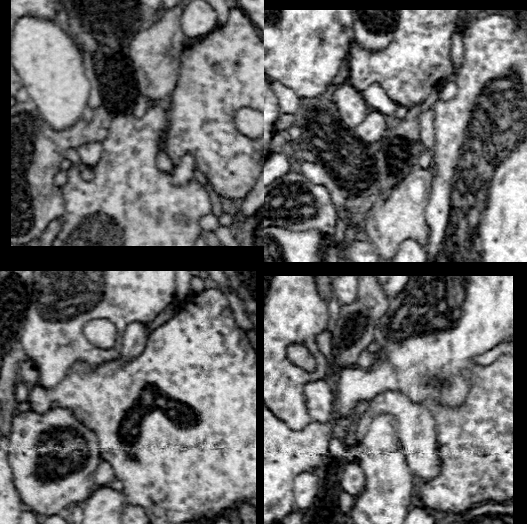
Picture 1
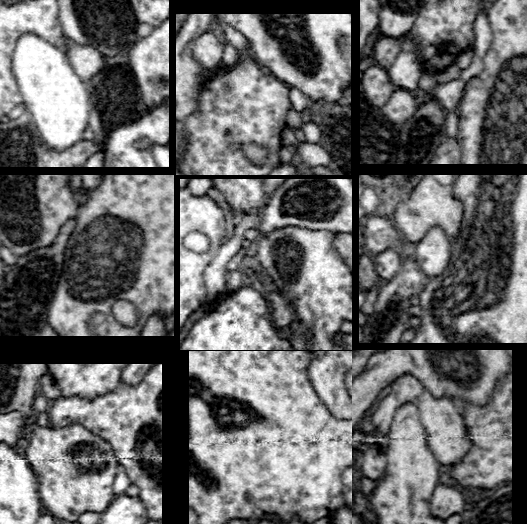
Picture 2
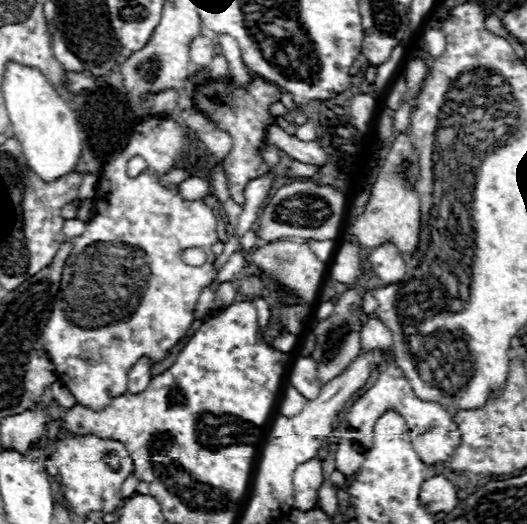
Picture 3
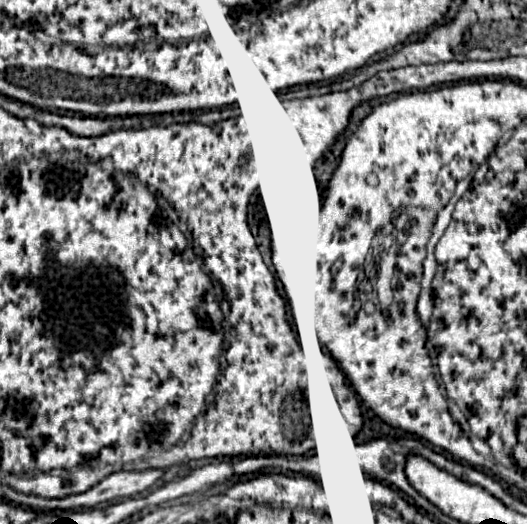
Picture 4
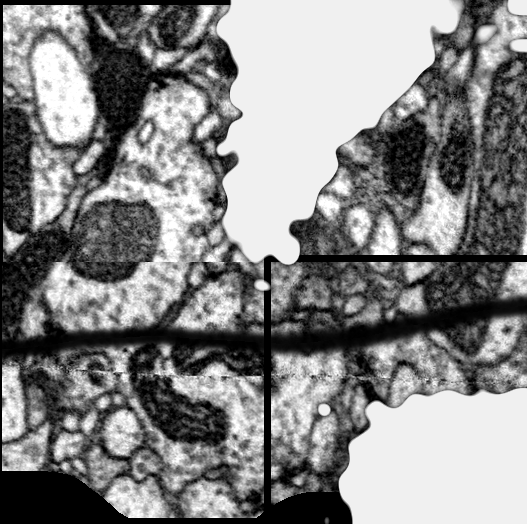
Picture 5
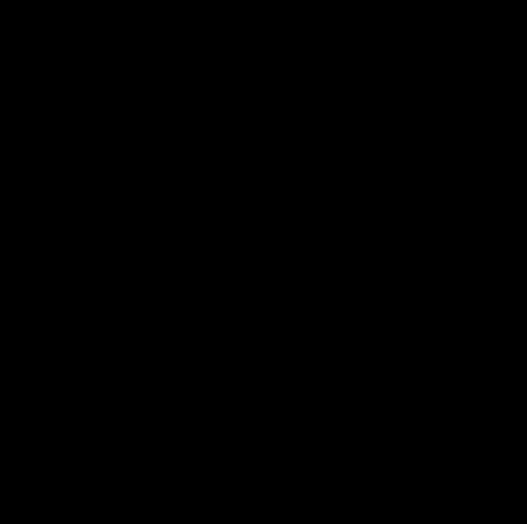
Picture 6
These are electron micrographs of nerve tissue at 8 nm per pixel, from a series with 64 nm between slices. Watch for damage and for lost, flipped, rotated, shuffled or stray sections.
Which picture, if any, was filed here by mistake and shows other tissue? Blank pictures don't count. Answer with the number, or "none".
4

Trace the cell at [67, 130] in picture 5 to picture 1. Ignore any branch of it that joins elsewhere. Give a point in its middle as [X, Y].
[49, 64]

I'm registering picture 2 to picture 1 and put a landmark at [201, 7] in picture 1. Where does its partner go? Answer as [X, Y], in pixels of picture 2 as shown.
[204, 39]

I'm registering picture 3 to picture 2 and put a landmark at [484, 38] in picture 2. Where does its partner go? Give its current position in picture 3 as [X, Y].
[436, 45]

